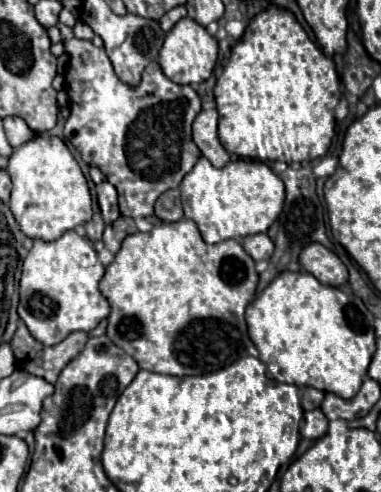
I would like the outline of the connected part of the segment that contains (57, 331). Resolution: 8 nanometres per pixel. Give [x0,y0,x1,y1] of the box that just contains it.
[18,230,110,346]

